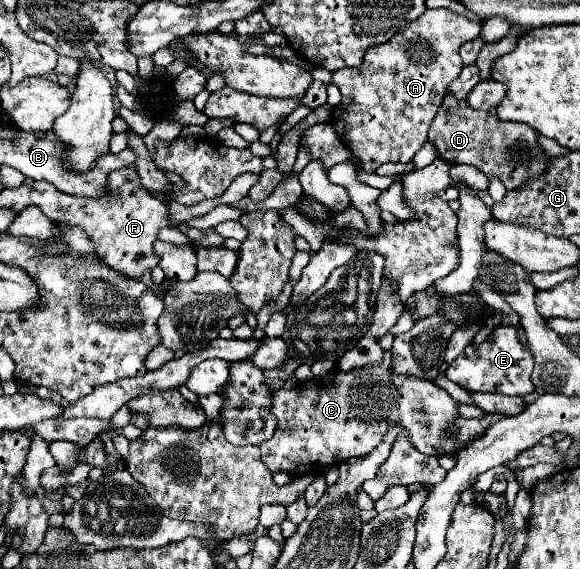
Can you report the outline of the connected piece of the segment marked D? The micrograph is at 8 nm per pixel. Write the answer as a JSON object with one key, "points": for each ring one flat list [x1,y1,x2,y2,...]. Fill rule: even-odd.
{"points":[[446,95,436,119,432,121,428,141,436,147,440,159,456,165,468,163,478,167,488,179,498,177,508,191,522,187,530,179,540,179,550,167,550,157,538,143,538,135,524,123,500,121,496,115,472,111,466,101]]}

